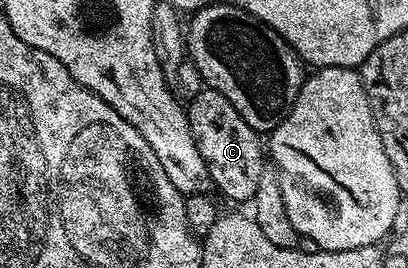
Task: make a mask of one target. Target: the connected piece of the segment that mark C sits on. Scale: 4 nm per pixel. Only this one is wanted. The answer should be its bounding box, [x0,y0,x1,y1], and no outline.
[187,86,267,205]

